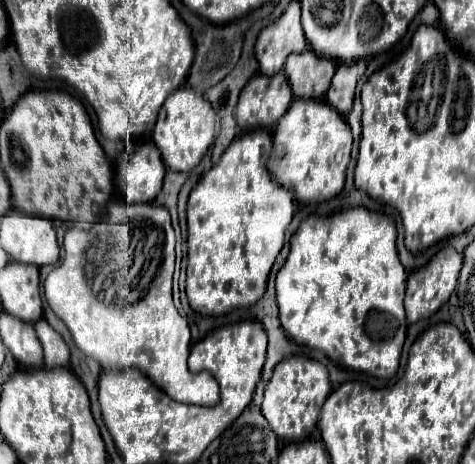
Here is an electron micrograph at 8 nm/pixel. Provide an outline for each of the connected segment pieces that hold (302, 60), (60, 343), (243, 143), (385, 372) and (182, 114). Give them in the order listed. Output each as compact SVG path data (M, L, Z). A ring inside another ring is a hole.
M307 49L303 53L293 53L285 61L285 75L293 89L293 95L299 99L321 99L325 97L331 77L335 75L337 63L315 55Z
M41 319L33 323L37 337L45 351L45 367L65 367L69 365L69 347L65 345L63 337L51 329L51 325Z
M263 129L239 135L223 153L221 161L207 171L193 187L187 201L187 299L191 309L203 315L223 315L235 307L251 307L263 297L267 273L283 247L285 229L297 209L295 197L287 189L279 189L267 173L267 157L271 157L271 135Z
M365 207L343 209L335 215L309 215L291 237L289 257L277 277L279 319L287 335L303 345L321 349L339 365L375 377L393 377L399 369L407 319L403 309L407 273L397 257L395 221Z
M181 85L167 101L163 103L163 109L159 111L157 125L153 131L153 141L159 145L163 163L173 171L191 171L207 153L217 133L217 115L215 109L211 109L211 103L189 85Z

